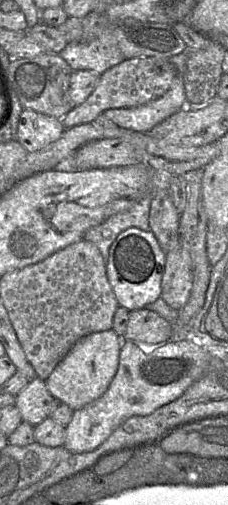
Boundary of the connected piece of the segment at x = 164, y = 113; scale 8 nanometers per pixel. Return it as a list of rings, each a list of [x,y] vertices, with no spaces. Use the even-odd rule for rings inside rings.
[[[177,70],[169,89],[159,98],[137,107],[107,109],[103,115],[122,128],[148,132],[185,105],[183,80]]]

